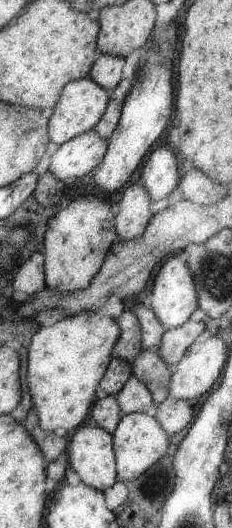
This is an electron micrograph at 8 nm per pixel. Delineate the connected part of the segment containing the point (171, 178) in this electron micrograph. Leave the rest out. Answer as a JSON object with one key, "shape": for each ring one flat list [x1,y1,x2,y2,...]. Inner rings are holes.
{"shape":[[168,144,162,145,151,152,142,164,139,183,148,191,151,202,166,198,177,187,181,176,175,155,175,149]]}

